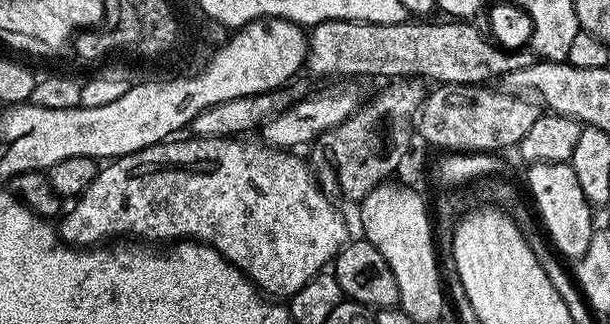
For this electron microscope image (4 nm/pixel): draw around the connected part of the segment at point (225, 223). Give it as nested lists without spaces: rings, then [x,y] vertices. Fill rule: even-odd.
[[[188,135],[188,138],[186,138],[185,141],[176,140],[180,139],[169,139],[166,141],[159,141],[157,145],[151,145],[150,147],[146,147],[145,149],[143,149],[142,151],[138,151],[137,153],[131,153],[130,155],[126,155],[125,157],[117,157],[115,159],[109,160],[107,164],[105,164],[108,166],[106,166],[105,169],[103,166],[103,168],[101,168],[99,172],[97,172],[96,178],[93,179],[90,183],[90,187],[86,187],[86,191],[84,193],[81,193],[79,197],[75,198],[73,205],[76,206],[74,206],[73,209],[69,211],[69,213],[67,210],[67,212],[65,212],[63,216],[59,218],[58,236],[60,240],[63,241],[64,244],[69,247],[96,247],[99,246],[101,243],[111,242],[113,239],[147,239],[149,242],[152,243],[157,243],[156,241],[164,241],[163,243],[175,243],[185,239],[191,239],[193,241],[207,243],[211,245],[213,249],[217,249],[218,252],[220,252],[222,256],[224,256],[225,259],[227,259],[227,261],[231,263],[231,265],[233,265],[234,267],[238,267],[242,272],[244,272],[244,274],[251,279],[253,285],[255,285],[257,289],[263,291],[265,294],[271,295],[273,298],[276,299],[287,299],[289,297],[293,297],[293,295],[295,295],[296,292],[298,292],[299,289],[303,287],[305,283],[314,276],[315,273],[321,272],[321,270],[323,270],[325,266],[327,266],[324,265],[327,263],[327,261],[329,264],[329,262],[331,262],[333,258],[335,258],[336,254],[339,253],[340,250],[348,244],[350,240],[350,234],[348,234],[348,225],[346,222],[344,222],[343,215],[340,214],[334,206],[332,206],[332,204],[334,204],[333,198],[329,196],[329,194],[325,193],[323,188],[316,181],[316,175],[312,172],[311,164],[309,164],[309,162],[305,160],[305,158],[303,161],[302,158],[295,157],[297,155],[295,152],[285,151],[283,149],[274,149],[264,143],[259,143],[260,145],[255,145],[254,142],[248,141],[252,139],[237,139],[235,137],[198,137],[195,135]]]

